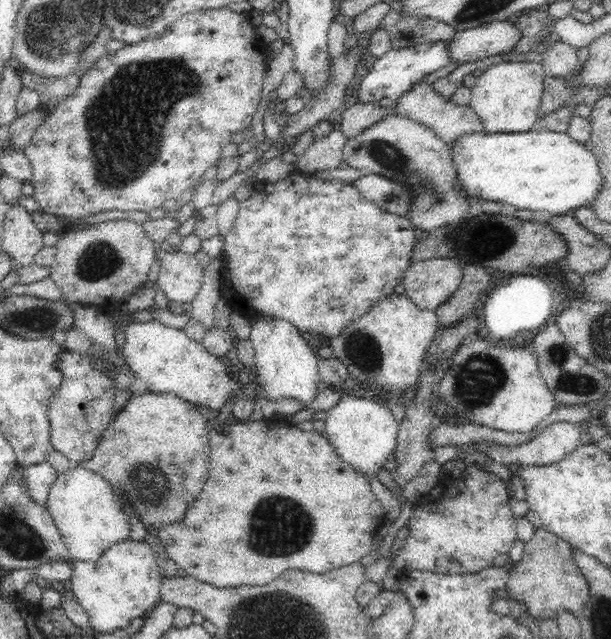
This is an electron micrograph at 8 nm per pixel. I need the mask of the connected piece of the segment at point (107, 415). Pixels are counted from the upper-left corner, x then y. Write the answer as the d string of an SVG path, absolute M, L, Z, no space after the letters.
M69 350L58 353L56 366L63 379L49 403L50 442L54 450L76 464L91 459L98 446L95 441L102 437L103 431L113 421L116 380L109 378L103 369L95 368L91 357Z

